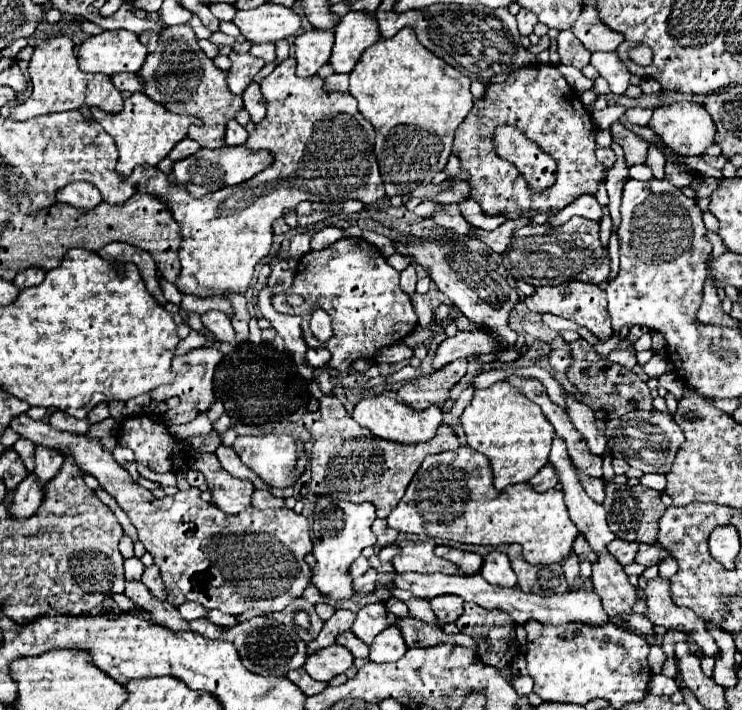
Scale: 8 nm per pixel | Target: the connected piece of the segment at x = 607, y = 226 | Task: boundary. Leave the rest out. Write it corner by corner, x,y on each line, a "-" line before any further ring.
604,208
604,218
600,222
600,238
604,242
604,246
608,248
608,242
610,242
610,234
612,234
612,220
608,216
608,210

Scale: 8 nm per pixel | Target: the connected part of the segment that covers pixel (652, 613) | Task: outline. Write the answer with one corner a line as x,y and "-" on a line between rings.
654,578
644,588
646,594
646,616
656,624
664,626
666,630
680,630
698,642
704,656
716,658
718,646
714,638
710,638
706,624
702,618
698,618
690,608
678,608
670,600
670,582
662,578

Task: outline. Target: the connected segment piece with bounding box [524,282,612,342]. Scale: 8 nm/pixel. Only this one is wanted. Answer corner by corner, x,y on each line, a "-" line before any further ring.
564,282
560,286
540,286
532,296
524,296
524,304
532,312
540,314
556,314
566,320
576,322
578,326
588,328
598,340
608,340
612,336
612,326
610,326
610,316
606,314
606,292
600,290
596,284
588,282

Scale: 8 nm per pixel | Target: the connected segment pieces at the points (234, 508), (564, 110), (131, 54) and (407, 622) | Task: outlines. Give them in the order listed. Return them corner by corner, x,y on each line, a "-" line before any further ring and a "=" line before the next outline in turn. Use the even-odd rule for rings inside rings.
202,453
190,456
190,468
204,474
208,490
212,492
212,504
226,514
238,514
250,506
250,496
254,492
252,482
230,476
222,468
216,454
=
534,64
516,70
502,84
486,84
484,96
474,100
472,112
456,130
452,154
460,160
462,172
466,172
466,180
470,184
470,198
480,204
482,214
504,214
506,220
520,218
520,214
528,212
556,214
582,194
594,196
598,186
606,180
606,168
594,156
594,132
596,126
592,124
590,114
584,110
580,98
570,90
562,74
558,74
558,68
550,64
-
496,122
512,122
544,152
552,154
558,164
552,188
542,194
534,194
514,164
492,154
490,134
486,132
494,132
=
108,30
98,36
90,36
78,48
78,66
82,72
136,74
146,60
146,46
138,36
128,30
=
412,616
400,620
400,634
402,634
408,648
416,648
416,646
428,648
428,646
438,646
438,644
462,644
462,646
468,646
476,652
476,642
470,636
464,636
464,634
448,636
442,632
440,626
426,624
426,622
416,620

